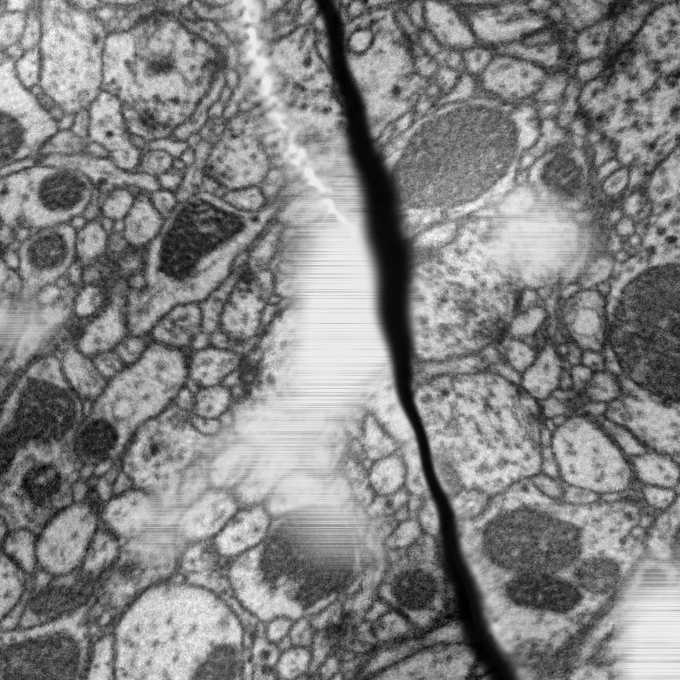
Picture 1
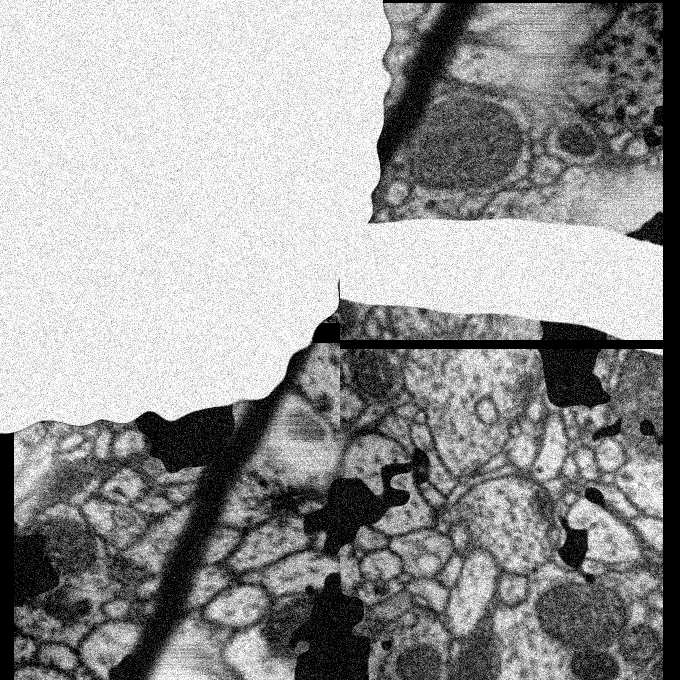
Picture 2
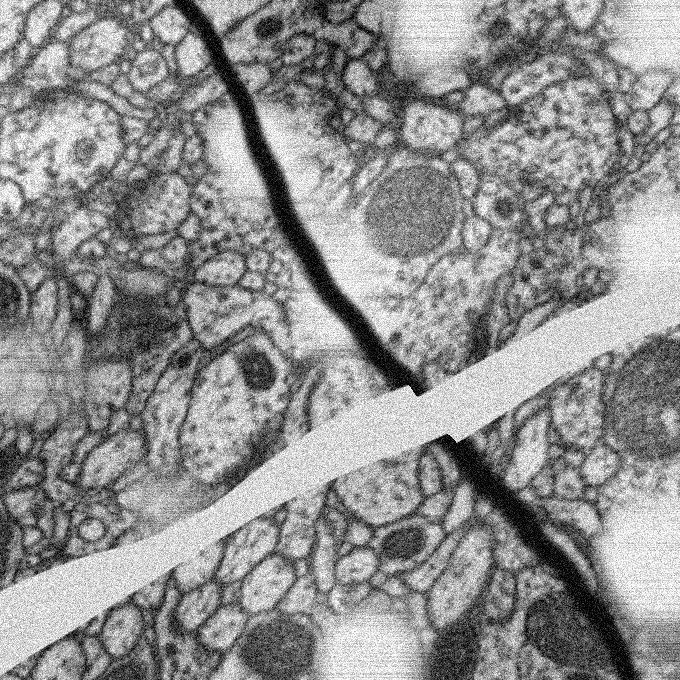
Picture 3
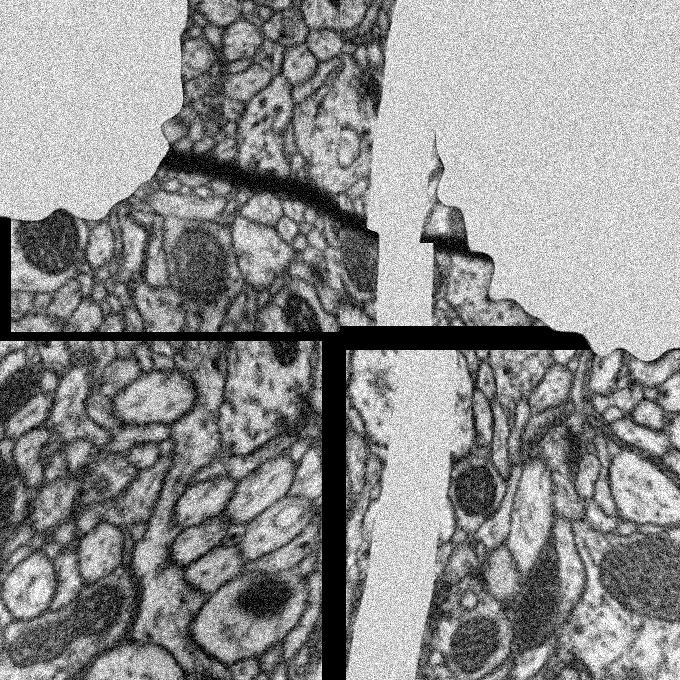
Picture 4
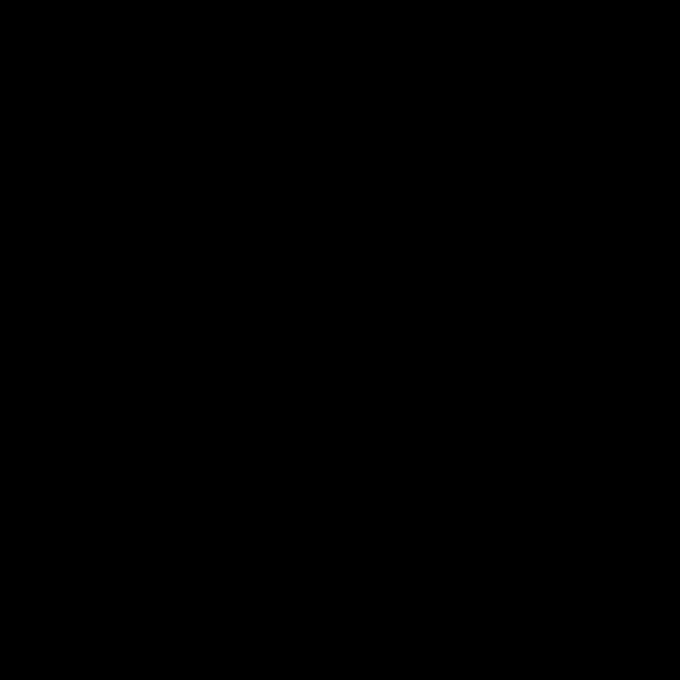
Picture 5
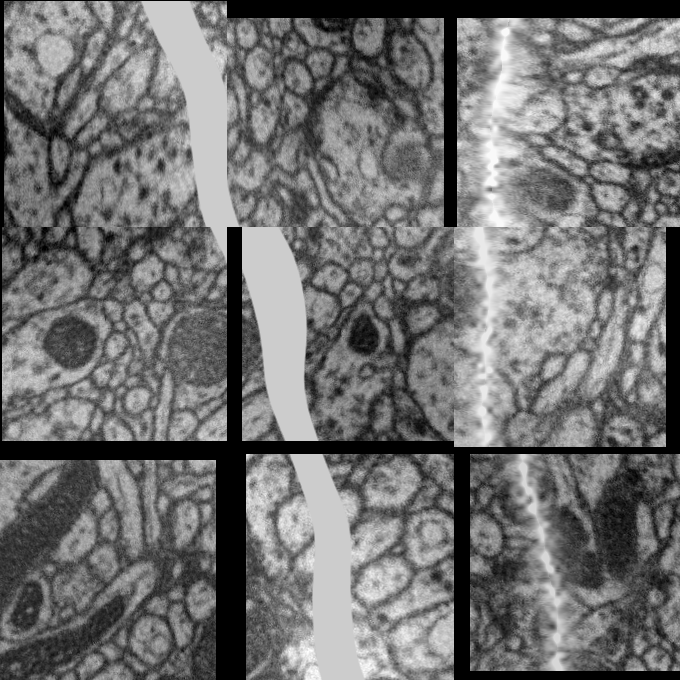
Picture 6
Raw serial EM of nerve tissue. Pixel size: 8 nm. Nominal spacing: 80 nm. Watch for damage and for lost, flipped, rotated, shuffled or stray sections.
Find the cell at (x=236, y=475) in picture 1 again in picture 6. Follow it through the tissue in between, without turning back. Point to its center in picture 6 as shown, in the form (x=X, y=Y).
(x=299, y=517)

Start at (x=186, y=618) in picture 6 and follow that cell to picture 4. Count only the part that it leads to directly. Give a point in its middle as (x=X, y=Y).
(x=67, y=586)

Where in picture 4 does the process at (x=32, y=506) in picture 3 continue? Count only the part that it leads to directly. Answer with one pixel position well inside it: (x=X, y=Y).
(x=27, y=450)

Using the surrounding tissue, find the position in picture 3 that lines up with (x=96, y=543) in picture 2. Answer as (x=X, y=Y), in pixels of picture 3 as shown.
(x=14, y=519)

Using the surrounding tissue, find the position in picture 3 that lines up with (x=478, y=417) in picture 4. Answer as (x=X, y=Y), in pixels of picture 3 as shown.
(x=422, y=478)

